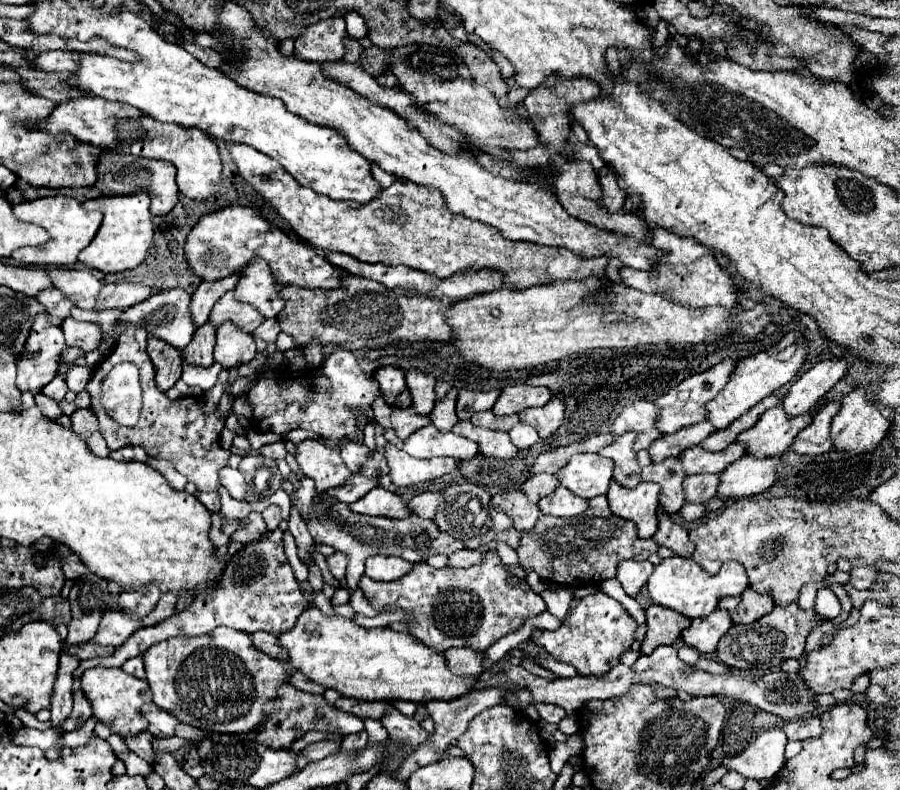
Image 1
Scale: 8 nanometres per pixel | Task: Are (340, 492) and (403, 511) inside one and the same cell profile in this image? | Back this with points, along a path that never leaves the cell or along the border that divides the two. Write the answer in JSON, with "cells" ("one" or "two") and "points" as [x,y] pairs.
{"cells":"two","points":[[349,504],[355,503],[355,501],[358,501],[359,499],[365,497],[365,495],[367,495],[367,493],[369,493],[371,489],[379,487]]}

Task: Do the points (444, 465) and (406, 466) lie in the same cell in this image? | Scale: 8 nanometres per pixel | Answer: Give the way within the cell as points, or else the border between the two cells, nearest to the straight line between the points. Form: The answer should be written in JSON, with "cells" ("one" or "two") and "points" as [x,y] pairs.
{"cells":"one","points":[[425,468]]}

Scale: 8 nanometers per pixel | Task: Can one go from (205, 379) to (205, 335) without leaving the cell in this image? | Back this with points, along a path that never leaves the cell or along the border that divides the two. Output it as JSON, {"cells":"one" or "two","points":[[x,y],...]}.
{"cells":"two","points":[[183,359],[186,360],[186,362],[193,364],[194,366],[203,366],[206,368],[210,367],[214,362]]}

